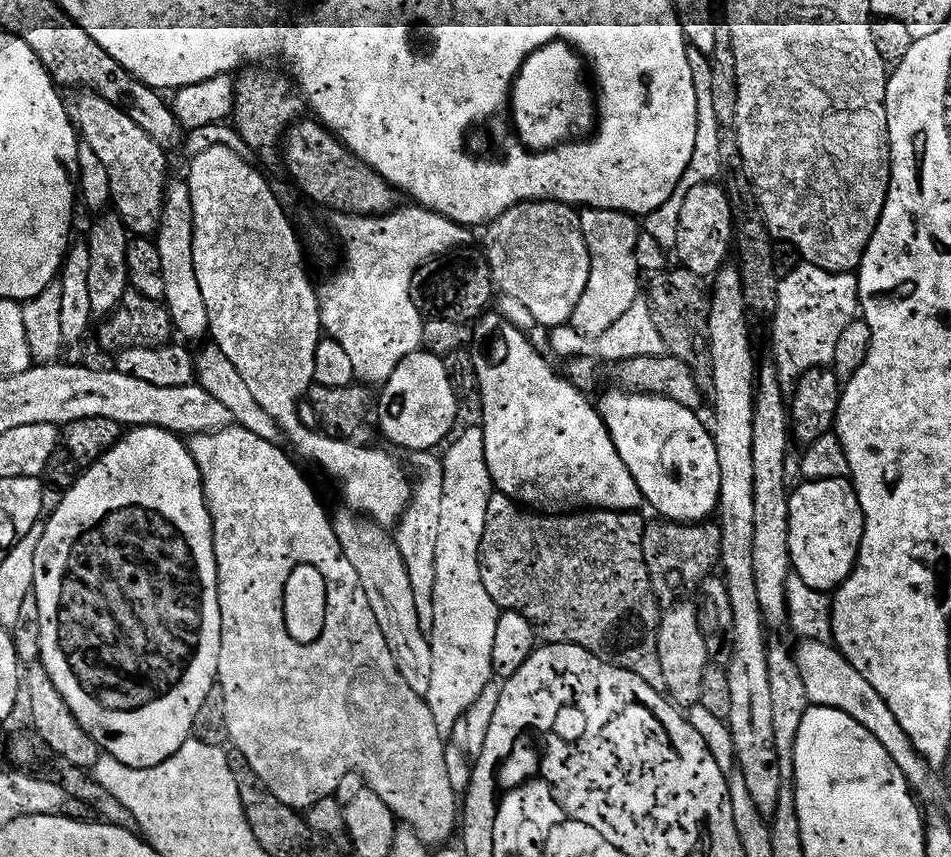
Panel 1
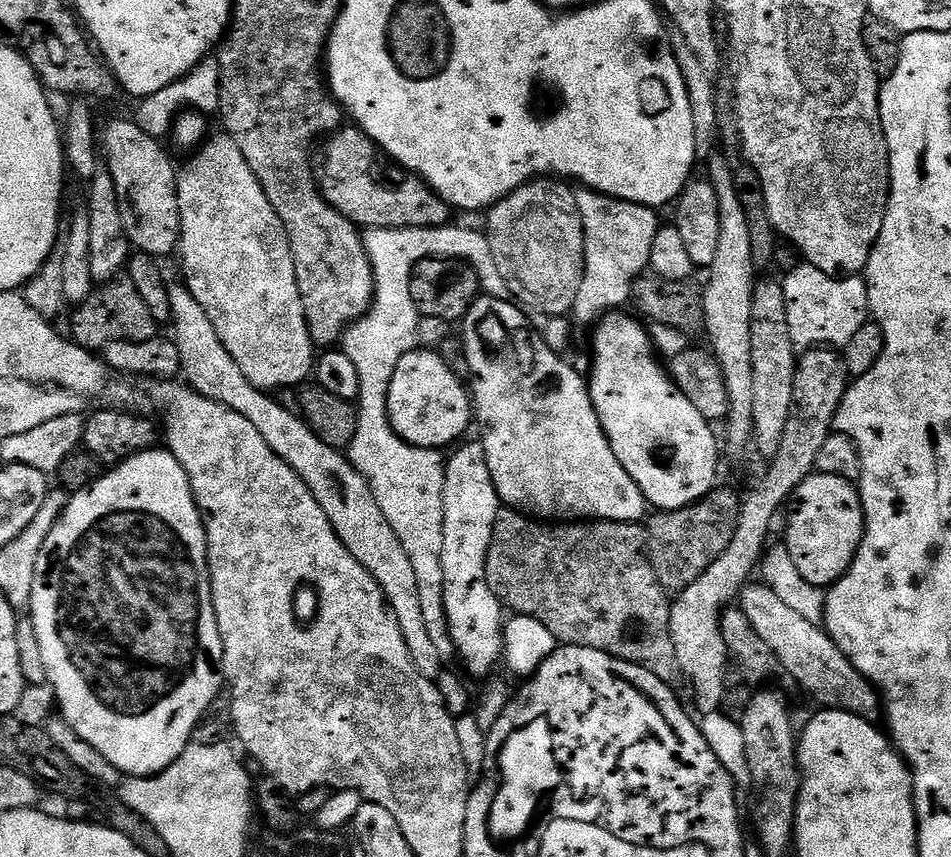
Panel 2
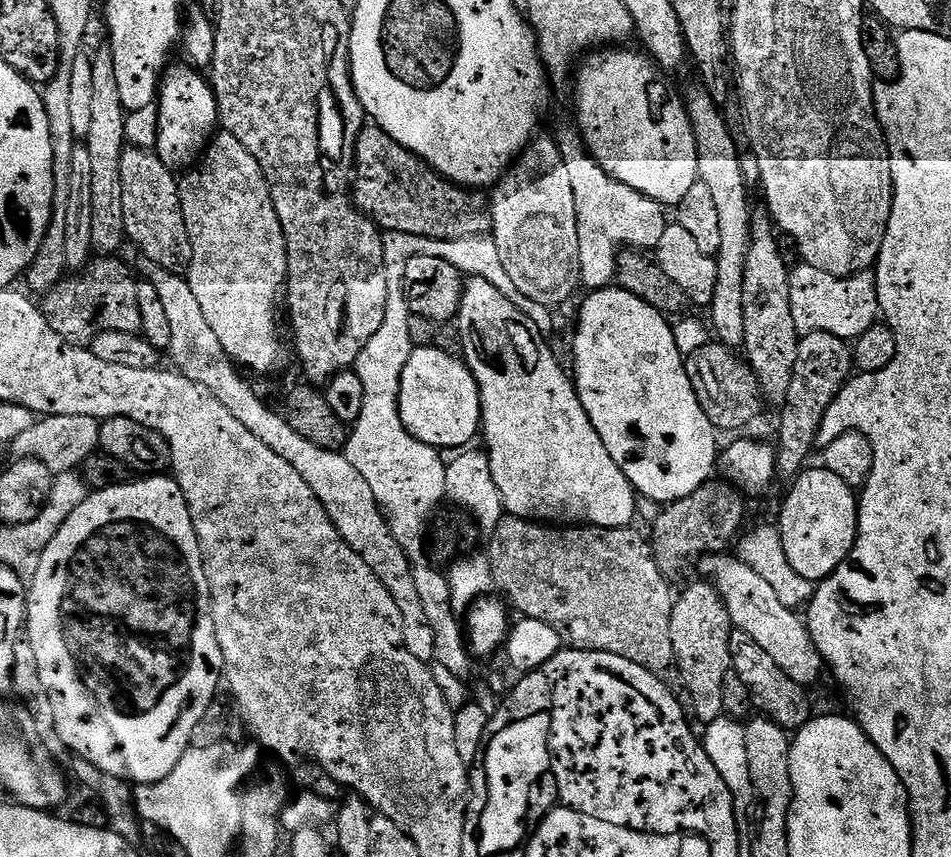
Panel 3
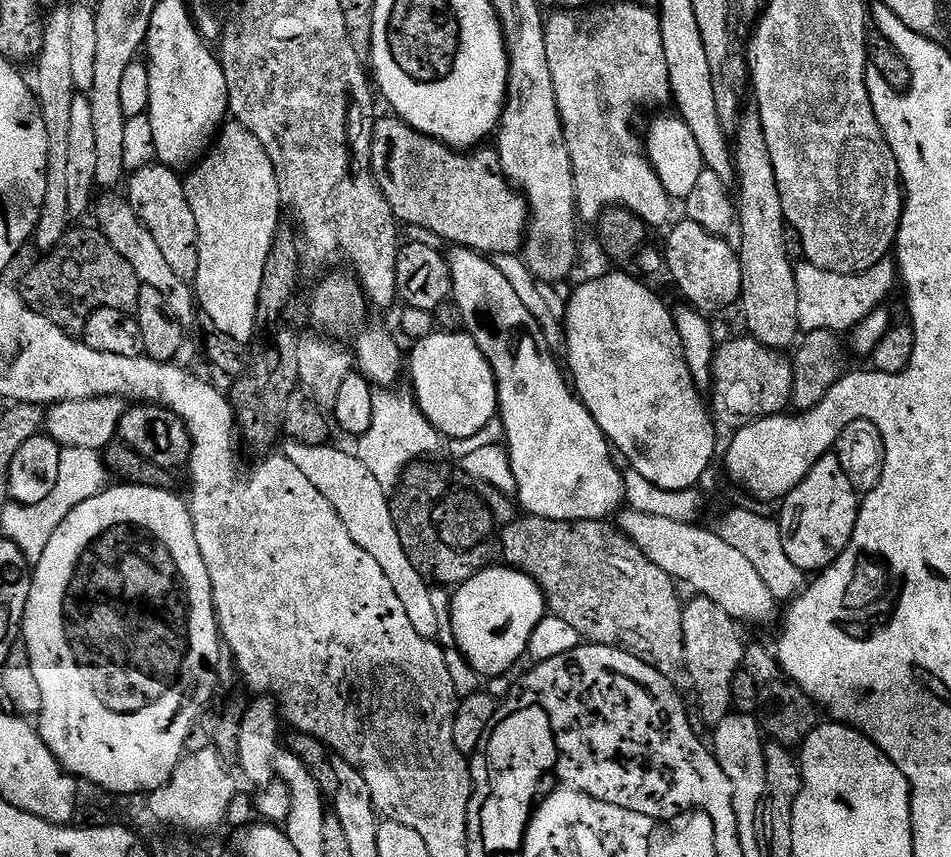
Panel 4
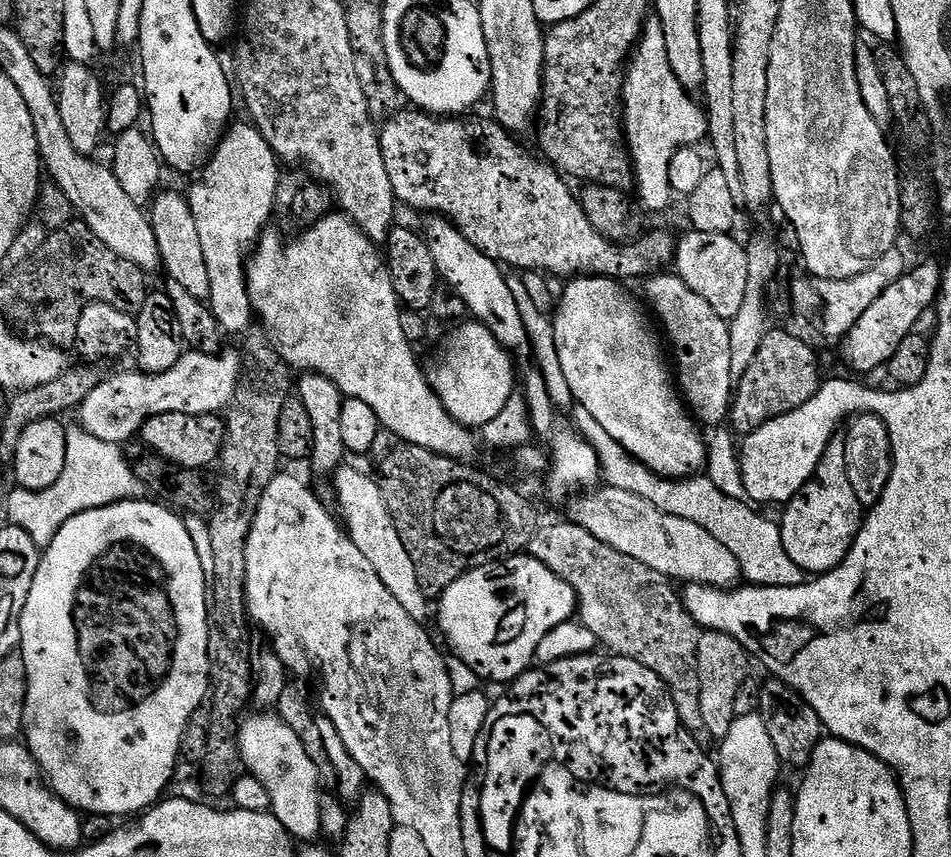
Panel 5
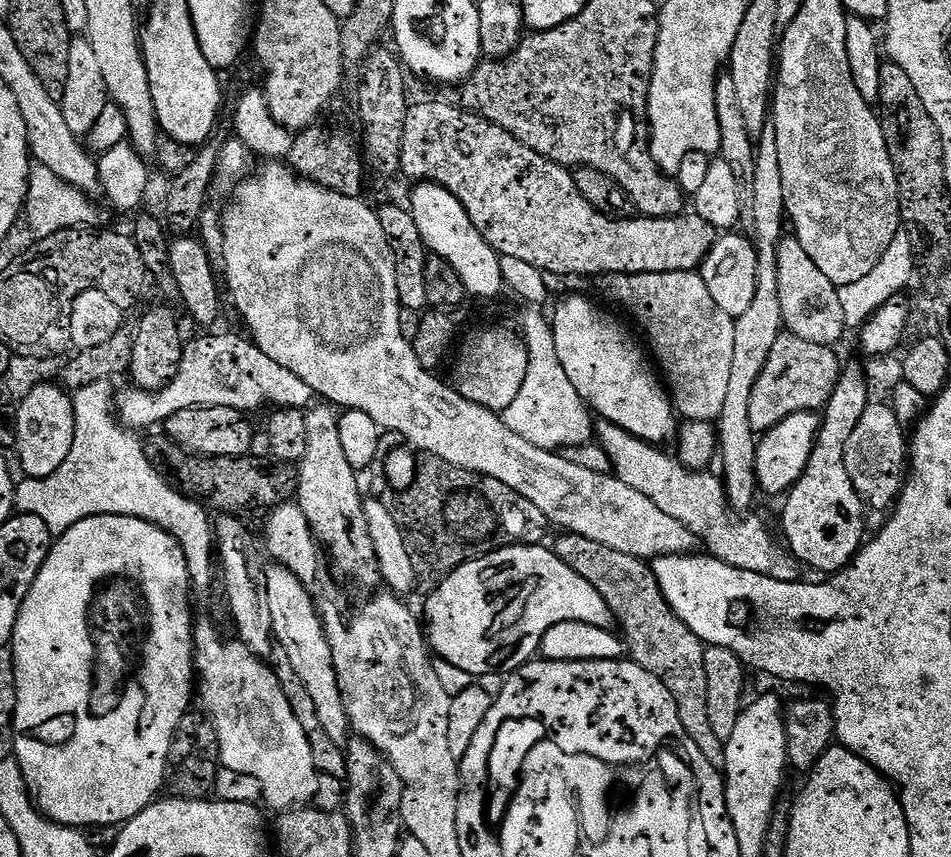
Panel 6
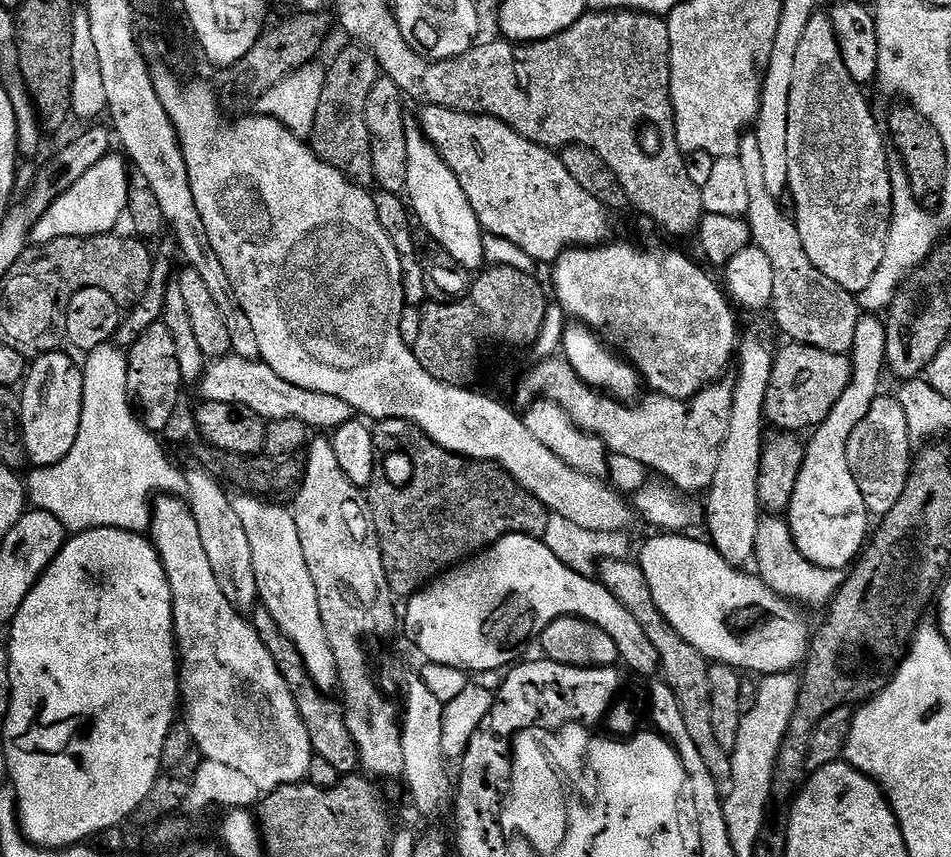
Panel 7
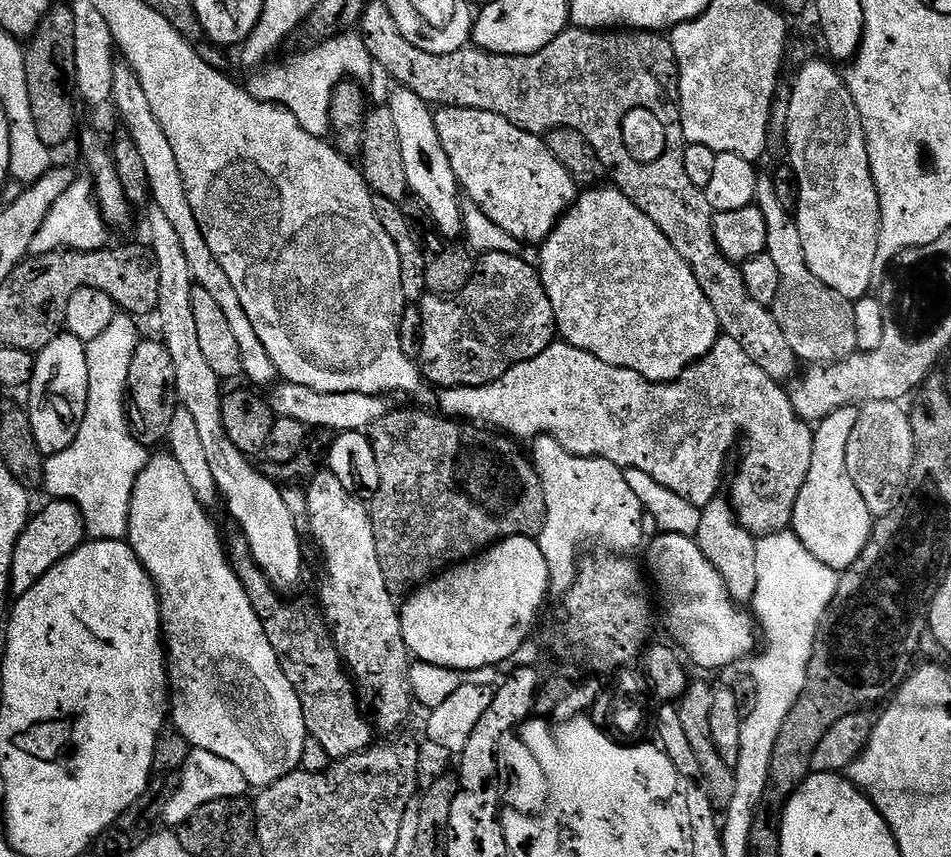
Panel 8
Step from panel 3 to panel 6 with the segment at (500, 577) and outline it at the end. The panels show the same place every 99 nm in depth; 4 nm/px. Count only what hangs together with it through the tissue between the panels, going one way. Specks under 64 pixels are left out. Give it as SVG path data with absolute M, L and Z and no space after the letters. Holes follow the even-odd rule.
M560 534L556 544L554 543L554 551L558 558L562 558L562 562L566 562L566 566L570 566L570 570L582 574L582 578L586 578L586 582L590 582L590 586L594 586L594 590L602 594L606 606L610 606L618 628L620 624L619 631L622 633L627 655L644 670L650 670L650 674L654 674L654 678L658 678L662 686L666 686L666 690L674 694L684 736L691 744L698 746L698 750L702 750L706 762L710 762L717 770L723 769L725 741L720 740L718 734L714 734L710 726L710 710L706 710L706 645L692 633L686 622L682 622L682 618L678 618L678 614L674 614L658 586L658 578L654 578L651 567L636 556L622 554L622 550L610 550L610 546L602 546L602 542L590 542L590 538L571 534Z

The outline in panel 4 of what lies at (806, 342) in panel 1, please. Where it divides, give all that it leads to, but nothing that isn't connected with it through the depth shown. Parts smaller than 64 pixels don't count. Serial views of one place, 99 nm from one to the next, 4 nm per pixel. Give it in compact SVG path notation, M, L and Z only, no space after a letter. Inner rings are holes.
M892 258L878 262L870 270L860 273L859 276L839 276L807 262L797 263L795 270L796 281L798 282L798 318L800 319L801 329L805 333L812 331L830 331L837 334L851 333L853 326L861 324L874 309L885 303L884 299L895 288L896 291L898 288L896 262Z

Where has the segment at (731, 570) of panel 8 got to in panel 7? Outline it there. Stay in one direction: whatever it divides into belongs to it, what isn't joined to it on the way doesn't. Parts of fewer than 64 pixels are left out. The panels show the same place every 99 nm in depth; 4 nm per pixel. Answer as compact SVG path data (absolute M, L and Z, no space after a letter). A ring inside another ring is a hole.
M748 336L739 341L738 344L738 364L740 360L740 369L736 372L736 380L732 384L732 410L730 414L730 422L727 423L726 438L723 439L722 446L719 448L717 469L714 472L714 478L711 479L711 486L707 489L706 497L708 500L704 503L704 524L708 526L708 532L710 538L716 549L715 553L721 558L727 561L733 566L744 566L744 563L751 563L755 557L756 544L757 544L757 530L762 519L762 509L760 506L760 495L759 495L759 479L760 479L760 466L761 466L761 454L763 452L763 443L766 439L766 432L763 432L762 426L764 427L764 402L766 400L766 390L770 386L770 374L772 373L772 362L774 359L774 348L771 348L766 341L760 336Z

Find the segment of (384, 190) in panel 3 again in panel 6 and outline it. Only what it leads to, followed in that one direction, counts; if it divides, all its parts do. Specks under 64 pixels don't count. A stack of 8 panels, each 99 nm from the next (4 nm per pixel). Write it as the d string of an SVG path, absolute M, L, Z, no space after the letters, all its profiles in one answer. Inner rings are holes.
M424 100L421 104L413 103L409 107L406 126L402 130L400 172L408 175L412 182L441 184L450 190L450 194L462 202L466 214L470 214L470 222L478 226L478 234L482 234L482 238L486 238L489 246L501 256L530 262L530 266L549 277L599 278L609 276L611 272L637 276L659 272L695 272L716 244L718 229L710 226L706 218L695 214L666 218L636 214L633 215L633 220L602 214L590 206L582 194L578 194L578 186L569 169L542 158L542 154L518 142L518 138L485 116L475 116L465 108L452 104L443 104L440 100Z

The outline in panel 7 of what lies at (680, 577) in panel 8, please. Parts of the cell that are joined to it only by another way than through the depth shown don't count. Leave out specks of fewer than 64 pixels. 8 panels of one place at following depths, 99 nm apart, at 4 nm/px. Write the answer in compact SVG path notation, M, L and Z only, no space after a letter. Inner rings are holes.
M652 534L648 541L640 548L640 558L638 558L638 565L645 575L646 585L649 586L650 594L653 595L653 600L656 603L657 609L664 616L666 622L672 627L678 635L686 643L693 647L694 650L701 653L708 662L715 662L718 664L728 664L732 668L739 670L744 674L752 674L748 672L760 672L761 677L777 676L780 672L792 672L799 669L803 665L810 643L810 628L808 632L808 624L804 621L804 616L799 607L791 600L785 600L784 597L772 592L764 585L764 581L757 578L755 575L747 576L744 570L737 570L733 565L715 555L710 556L696 556L696 544L692 540L687 540L689 537L684 534Z

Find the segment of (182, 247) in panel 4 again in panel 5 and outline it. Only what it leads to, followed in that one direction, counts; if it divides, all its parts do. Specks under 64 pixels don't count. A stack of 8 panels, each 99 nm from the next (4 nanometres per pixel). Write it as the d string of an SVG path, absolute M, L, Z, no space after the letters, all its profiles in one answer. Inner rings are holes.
M157 191L150 205L150 219L154 238L158 238L160 262L168 280L178 282L194 298L205 302L210 298L210 270L206 270L206 257L202 254L202 241L198 238L198 225L188 205L187 195L181 192Z

